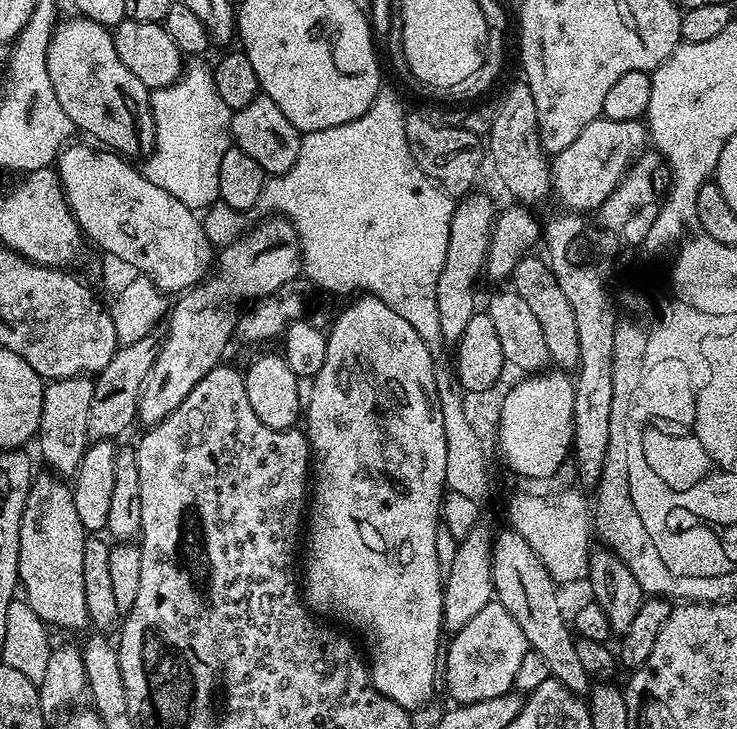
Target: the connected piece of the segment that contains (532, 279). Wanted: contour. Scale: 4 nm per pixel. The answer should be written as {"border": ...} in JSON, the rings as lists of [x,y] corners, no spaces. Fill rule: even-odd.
{"border":[[[526,254],[518,262],[510,277],[511,287],[528,303],[529,309],[540,324],[546,341],[546,350],[550,350],[550,361],[557,369],[575,370],[580,366],[578,354],[578,322],[574,322],[574,310],[570,306],[562,286],[558,286],[556,275],[543,259]]]}

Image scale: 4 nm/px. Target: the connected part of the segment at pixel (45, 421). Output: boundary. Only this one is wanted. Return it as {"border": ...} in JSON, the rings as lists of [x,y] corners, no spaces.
{"border":[[[71,376],[44,384],[42,418],[40,419],[40,456],[53,473],[71,477],[79,468],[90,443],[90,398],[94,398],[94,383],[88,376]]]}

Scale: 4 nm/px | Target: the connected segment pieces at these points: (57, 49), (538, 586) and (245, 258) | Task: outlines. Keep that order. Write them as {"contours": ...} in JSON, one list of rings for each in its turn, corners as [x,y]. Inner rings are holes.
{"contours":[[[[72,14],[69,20],[61,19],[53,30],[49,49],[46,50],[46,69],[50,74],[51,85],[54,86],[55,97],[75,127],[80,132],[93,136],[88,138],[99,142],[103,147],[118,152],[125,158],[132,158],[140,148],[140,124],[151,125],[152,101],[150,89],[135,74],[130,74],[122,58],[118,58],[112,32],[79,14]]],[[[509,528],[503,529],[503,531],[495,535],[492,546],[492,587],[497,603],[500,603],[514,622],[521,627],[529,647],[546,662],[549,675],[553,679],[561,681],[576,695],[587,695],[591,689],[592,680],[588,672],[584,671],[582,662],[578,662],[576,640],[573,631],[569,627],[566,629],[566,622],[556,592],[558,588],[552,578],[551,571],[542,566],[538,554],[535,554],[530,544],[520,534]]],[[[276,214],[271,218],[264,218],[257,228],[249,227],[247,231],[236,237],[236,241],[233,244],[225,244],[219,249],[218,255],[214,260],[214,267],[211,269],[210,275],[201,280],[200,283],[194,287],[187,289],[175,297],[174,303],[171,305],[170,311],[166,316],[166,325],[168,324],[168,333],[163,333],[162,343],[158,350],[158,358],[154,362],[154,366],[150,370],[150,374],[146,378],[146,382],[140,387],[140,397],[138,398],[138,410],[136,411],[139,423],[144,423],[144,426],[151,426],[162,422],[162,418],[166,418],[174,410],[178,410],[178,406],[182,406],[182,402],[186,398],[186,394],[190,394],[190,390],[194,390],[194,386],[198,386],[198,382],[202,382],[202,378],[206,378],[206,374],[210,374],[210,370],[214,370],[221,363],[220,360],[224,356],[224,351],[228,348],[228,339],[234,336],[234,313],[232,314],[231,308],[235,304],[240,304],[243,300],[245,302],[251,301],[253,298],[268,295],[272,291],[278,290],[284,283],[288,283],[291,280],[297,279],[301,275],[302,265],[300,262],[300,240],[296,237],[296,231],[294,226],[289,220],[284,219],[283,216]]]]}

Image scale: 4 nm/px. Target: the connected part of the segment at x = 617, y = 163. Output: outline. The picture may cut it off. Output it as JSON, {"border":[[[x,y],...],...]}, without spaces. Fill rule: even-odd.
{"border":[[[606,120],[590,122],[566,150],[551,157],[551,195],[564,203],[567,211],[577,214],[595,213],[618,185],[634,157],[649,143],[647,127],[640,120]]]}

